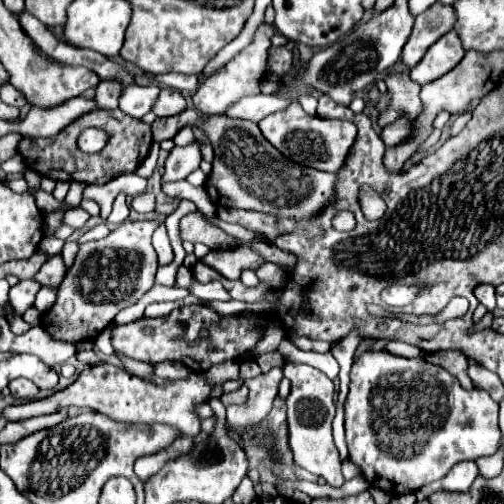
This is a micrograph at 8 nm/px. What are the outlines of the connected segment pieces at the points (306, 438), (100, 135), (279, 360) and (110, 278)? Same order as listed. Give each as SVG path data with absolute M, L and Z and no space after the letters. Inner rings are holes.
M287 362L283 366L285 378L291 380L291 394L287 396L287 426L289 426L289 446L293 450L295 462L317 476L323 476L329 486L343 486L345 478L341 474L339 452L333 444L331 422L335 416L333 404L333 382L313 366Z
M89 128L87 132L83 132L78 138L78 146L82 152L96 153L101 151L105 146L105 132L103 130L95 130Z
M267 352L267 354L263 354L263 356L257 358L257 364L259 364L259 368L263 372L269 372L271 368L283 366L285 362L283 362L283 354L281 352Z
M125 220L107 238L81 244L73 266L57 288L53 308L41 316L43 328L49 330L55 340L69 344L95 340L113 322L119 310L135 304L143 292L153 286L157 252L151 244L151 236L159 224L159 220Z

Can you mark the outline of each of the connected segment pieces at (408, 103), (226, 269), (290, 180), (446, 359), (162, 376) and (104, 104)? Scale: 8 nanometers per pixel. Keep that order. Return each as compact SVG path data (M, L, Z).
M387 76L385 84L389 94L389 106L379 114L381 128L393 124L403 114L405 118L415 118L421 112L421 86L417 86L417 82L411 82L409 76Z
M231 248L231 250L211 250L205 258L201 258L201 262L217 270L221 276L237 280L241 270L245 268L255 270L263 262L263 258L249 248Z
M183 110L181 114L169 118L157 118L151 124L153 141L160 143L172 139L177 130L185 124L201 126L207 138L213 142L215 160L213 172L205 182L205 188L217 206L235 206L245 210L261 210L273 212L285 218L305 218L317 214L323 206L333 198L335 174L319 172L313 168L305 168L289 158L285 158L277 148L273 148L261 134L255 122L233 120L227 116L209 116L201 122L197 110Z
M447 350L447 352L433 352L433 354L427 354L425 360L429 360L431 364L437 364L445 370L449 370L453 376L459 378L461 386L465 388L473 388L473 380L467 375L467 362L468 359L461 352L455 352L455 350Z
M161 362L155 366L155 376L159 380L185 380L189 376L189 368L181 362Z
M99 82L99 86L95 88L93 100L97 102L99 108L113 110L113 108L117 108L117 100L119 100L121 88L123 86L117 86L117 82Z

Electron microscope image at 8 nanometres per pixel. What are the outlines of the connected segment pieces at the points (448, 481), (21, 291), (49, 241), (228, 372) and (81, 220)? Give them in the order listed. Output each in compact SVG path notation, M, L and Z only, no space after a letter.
M459 462L459 464L453 466L453 470L445 478L441 478L441 480L437 480L433 484L427 484L421 490L417 490L415 492L417 502L423 502L429 494L433 494L437 490L447 490L449 488L451 492L465 492L465 490L471 488L471 482L475 480L477 474L479 474L477 464L473 464L473 462Z
M21 280L15 286L11 286L11 290L9 290L9 306L11 306L15 316L23 316L23 312L29 306L33 306L35 294L37 294L39 288L41 288L41 284L35 282L35 280Z
M43 238L41 240L41 244L39 244L39 248L43 248L43 250L47 250L49 254L59 254L61 252L61 248L63 248L65 242L59 238Z
M223 362L212 366L204 374L210 384L223 384L227 380L239 380L239 364L237 362Z
M80 207L70 209L64 213L63 223L77 230L84 226L90 215Z

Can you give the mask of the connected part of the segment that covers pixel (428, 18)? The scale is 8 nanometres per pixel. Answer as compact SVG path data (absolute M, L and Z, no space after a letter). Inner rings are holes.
M433 4L429 10L419 14L415 18L411 36L409 36L407 44L403 46L401 62L407 68L417 66L417 62L421 62L421 58L425 56L429 46L433 46L443 34L447 34L453 28L453 22L455 22L453 8L443 6L443 4Z

